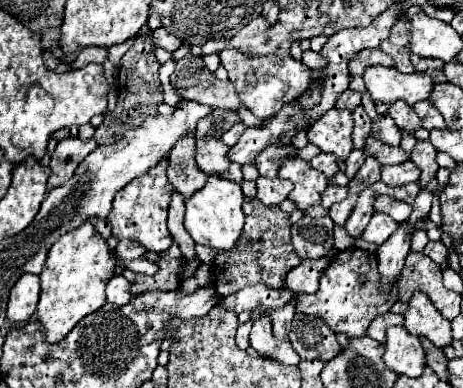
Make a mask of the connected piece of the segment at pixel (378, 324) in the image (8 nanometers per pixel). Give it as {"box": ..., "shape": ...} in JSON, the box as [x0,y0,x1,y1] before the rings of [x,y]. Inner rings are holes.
{"box":[367,313,403,343],"shape":[[[385,313],[381,317],[377,317],[369,329],[367,329],[367,337],[379,341],[379,343],[385,343],[385,331],[393,325],[403,325],[403,315],[395,315],[395,313]]]}

